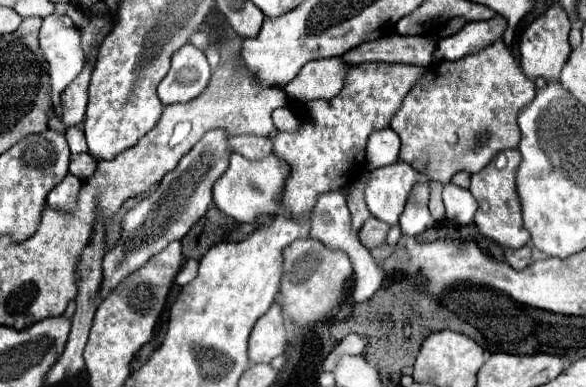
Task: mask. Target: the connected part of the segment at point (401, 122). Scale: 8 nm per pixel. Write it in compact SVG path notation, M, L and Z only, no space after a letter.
M497 39L493 45L459 61L439 61L433 65L437 67L427 71L421 77L421 83L413 85L413 89L405 95L389 127L401 137L399 157L405 163L419 173L429 175L431 181L449 183L455 173L479 173L499 151L515 149L519 145L521 133L517 127L517 115L535 99L535 81L525 77L521 63L503 39Z

